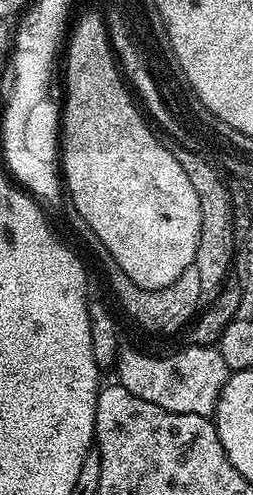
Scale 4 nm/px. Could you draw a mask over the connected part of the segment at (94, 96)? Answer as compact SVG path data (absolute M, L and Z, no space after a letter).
M85 18L85 22L81 22L81 30L77 30L77 38L73 38L73 62L69 62L69 94L65 98L63 107L63 149L61 152L63 186L67 191L67 198L73 201L78 216L89 225L90 232L105 245L106 252L113 257L112 265L123 271L139 288L158 290L175 284L175 280L179 280L179 276L183 276L183 272L187 267L192 266L195 260L199 244L199 224L201 223L199 196L195 192L195 187L191 185L191 180L187 180L187 172L183 172L183 164L179 164L179 160L175 160L172 149L168 145L165 147L153 135L154 127L152 125L149 127L145 123L147 118L142 107L135 101L130 87L125 86L119 80L119 75L112 68L112 60L113 49L105 47L105 34L101 34L101 22L97 22L97 18Z

